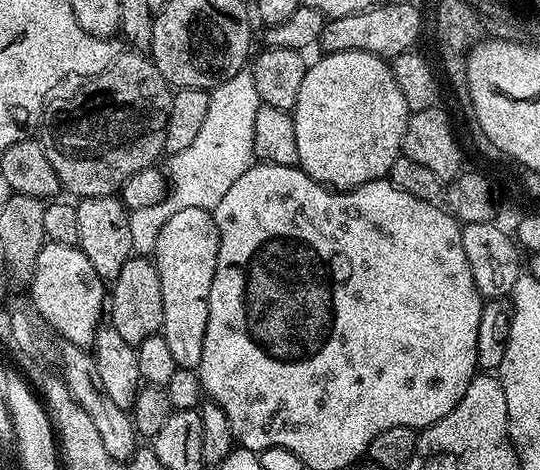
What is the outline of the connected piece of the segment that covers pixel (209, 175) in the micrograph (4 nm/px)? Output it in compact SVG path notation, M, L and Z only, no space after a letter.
M243 70L235 74L235 78L227 78L218 88L209 92L207 102L207 115L203 126L199 129L195 142L187 146L187 150L179 150L168 157L169 170L167 169L168 188L162 201L155 206L146 209L135 209L129 213L129 225L132 229L142 229L147 234L153 234L159 238L159 230L163 230L163 222L171 218L171 214L179 214L179 210L188 208L216 208L219 202L223 202L223 194L235 186L235 182L248 168L255 163L253 143L255 142L255 120L262 102L259 98L259 90L255 90L255 78L252 71Z

